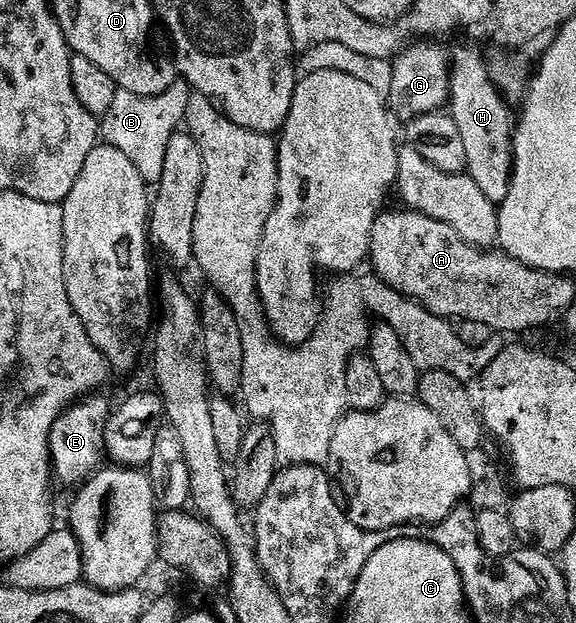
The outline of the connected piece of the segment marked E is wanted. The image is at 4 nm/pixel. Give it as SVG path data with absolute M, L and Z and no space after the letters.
M88 396L79 399L66 412L57 419L51 433L51 467L54 476L63 485L84 484L100 468L99 460L105 457L106 433L105 426L113 412L110 405L103 397Z

